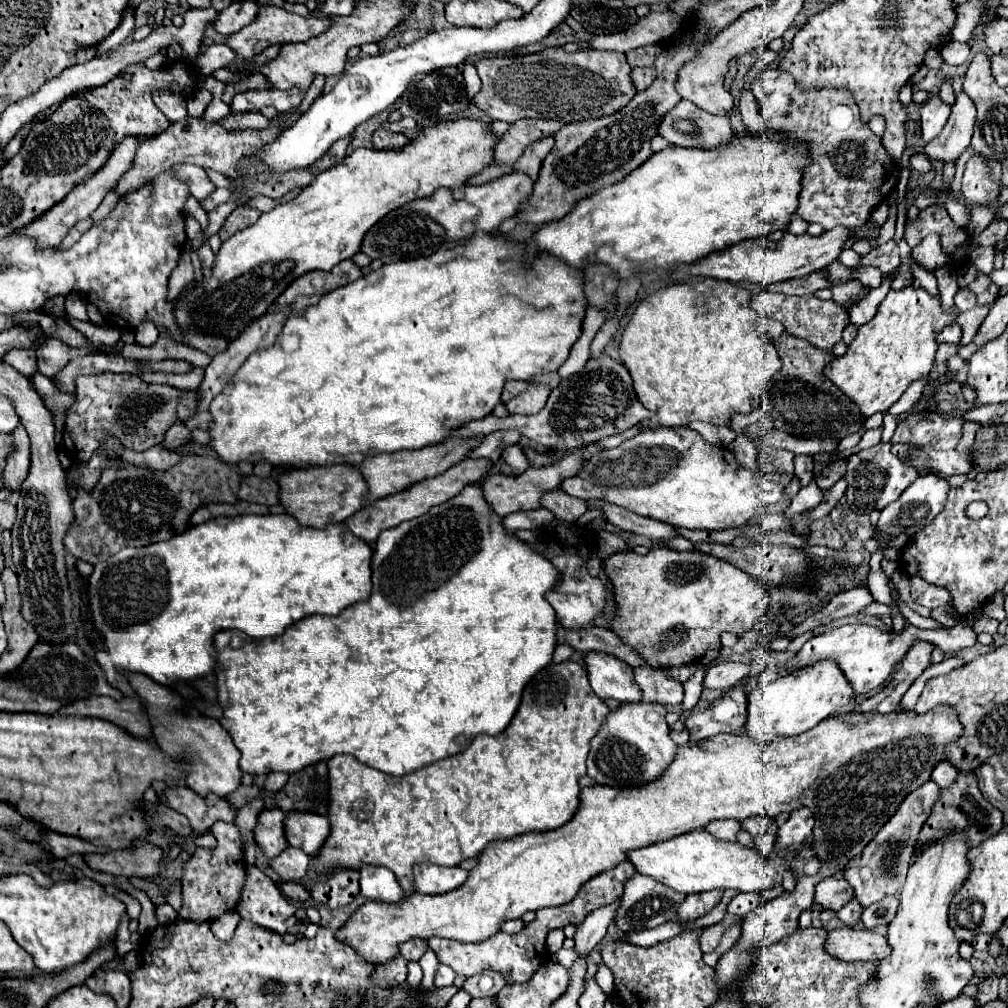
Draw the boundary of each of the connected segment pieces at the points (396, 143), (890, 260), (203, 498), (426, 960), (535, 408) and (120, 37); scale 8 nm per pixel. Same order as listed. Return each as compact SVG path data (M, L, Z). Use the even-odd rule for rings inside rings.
M380 126L372 134L372 144L374 144L376 150L390 150L390 148L406 146L408 144L408 138L404 134L394 134L394 132L386 130L384 126Z
M890 240L890 242L886 242L886 244L878 246L876 250L872 250L870 254L862 256L860 260L862 260L864 266L876 266L876 268L882 270L884 276L888 276L888 274L890 274L892 270L896 270L898 264L900 264L898 246L896 246L896 242Z
M184 456L182 462L168 472L138 466L104 470L94 492L76 492L72 502L74 520L64 536L64 546L74 558L94 566L126 546L138 548L170 540L188 528L190 514L202 504L234 504L238 500L238 486L238 472L214 456ZM206 472L216 474L206 476Z
M429 948L418 962L423 971L421 980L421 987L425 990L432 990L434 988L434 978L439 965L434 952Z
M532 384L526 392L512 398L504 406L506 406L506 410L510 414L536 414L536 412L540 412L544 408L546 400L548 400L548 388Z
M126 10L120 26L118 26L108 38L104 38L104 40L96 46L96 50L98 50L96 56L104 56L104 54L108 54L110 50L116 50L122 42L128 40L128 36L132 34L132 28L134 28L134 16L132 16L132 10Z

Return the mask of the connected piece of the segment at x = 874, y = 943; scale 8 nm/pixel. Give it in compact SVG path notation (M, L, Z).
M836 928L828 930L824 950L838 960L882 960L888 958L888 942L874 930Z

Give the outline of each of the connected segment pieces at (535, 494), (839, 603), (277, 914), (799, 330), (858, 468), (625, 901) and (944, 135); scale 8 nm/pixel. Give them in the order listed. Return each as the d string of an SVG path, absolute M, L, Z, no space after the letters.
M590 444L586 446L582 452L576 452L576 454L568 454L564 456L562 460L550 464L550 466L542 466L542 468L528 468L526 472L522 472L520 476L502 476L502 474L492 474L492 476L486 476L482 480L482 494L484 494L484 500L490 504L490 508L498 514L498 516L506 516L506 514L512 514L512 512L520 512L520 510L534 510L534 508L540 508L540 498L542 494L550 492L550 490L556 490L560 486L560 482L564 478L570 478L572 474L576 474L582 466L582 460L588 460L588 456L600 452L598 446Z
M850 588L846 592L840 592L836 594L822 610L814 612L810 618L806 618L802 624L798 624L790 634L784 634L784 632L760 632L760 638L758 638L758 644L764 644L766 638L796 638L796 636L802 636L804 632L810 632L822 624L830 624L832 620L836 618L842 618L842 616L850 616L850 614L858 614L864 606L868 606L872 602L872 594L868 588Z
M246 864L246 882L240 892L240 902L236 904L236 912L266 930L276 934L286 932L286 920L296 912L280 890L256 868Z
M758 292L752 296L750 304L760 316L768 316L772 320L778 320L784 326L784 332L804 338L816 348L832 350L834 344L842 340L842 330L850 324L848 310L840 308L832 300L820 300L816 296L788 296L788 294L772 294L772 292Z
M880 442L874 448L852 454L846 462L846 466L848 466L846 474L844 474L844 480L848 482L846 502L848 502L848 508L858 516L870 514L872 510L882 510L892 500L898 500L900 494L920 476L914 468L904 466L902 460L890 452L890 446L892 446L890 442L886 442L886 444Z
M636 874L624 882L624 892L620 896L620 906L616 908L616 914L614 914L614 924L624 934L646 930L646 928L656 928L666 922L666 916L668 918L676 916L676 908L684 902L684 898L686 898L684 894L678 894L666 888L664 884L658 884L650 876Z
M960 92L956 96L948 122L942 132L925 146L924 154L930 160L956 162L971 142L975 123L976 108L972 108L968 96Z

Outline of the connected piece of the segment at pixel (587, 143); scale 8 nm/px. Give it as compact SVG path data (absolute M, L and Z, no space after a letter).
M690 44L660 54L654 66L658 78L648 90L638 92L628 102L626 108L602 118L566 124L554 136L554 148L544 158L532 194L526 200L522 200L516 216L526 224L538 224L538 226L560 220L576 206L578 200L588 198L594 192L624 180L632 170L636 170L642 162L646 162L652 156L650 140L656 136L658 122L666 112L670 112L680 102L680 96L676 94L674 88L678 70L690 60L690 56L698 52L698 46L700 44Z

